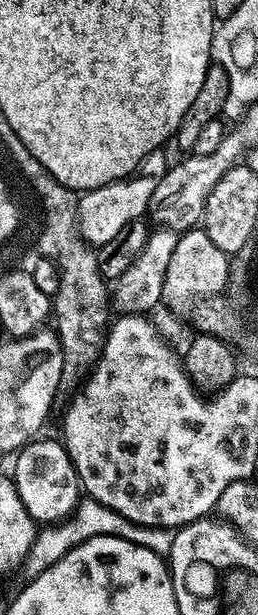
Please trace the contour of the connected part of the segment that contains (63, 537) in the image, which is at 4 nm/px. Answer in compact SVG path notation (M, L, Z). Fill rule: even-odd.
M84 496L75 505L70 515L54 525L40 528L36 532L33 539L33 547L29 547L29 555L24 559L21 566L21 573L24 573L24 578L27 579L41 575L41 571L53 567L53 563L57 563L57 559L64 557L69 551L73 551L73 547L77 547L94 537L129 539L129 543L137 543L149 551L167 555L170 554L173 547L175 534L172 530L163 529L162 527L145 527L144 525L133 523L129 519L125 519L125 515L117 515L117 511L97 503L92 497Z

